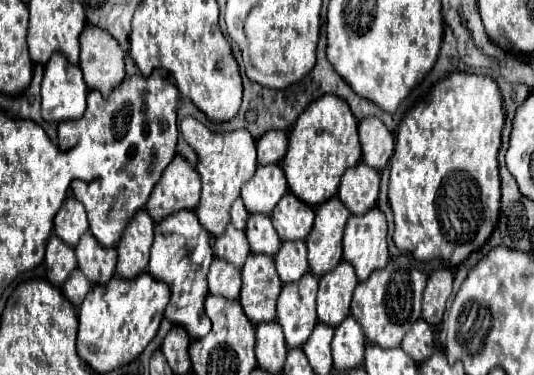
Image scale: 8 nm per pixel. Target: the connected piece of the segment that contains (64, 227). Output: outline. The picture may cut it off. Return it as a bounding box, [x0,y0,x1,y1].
[53,198,89,246]

